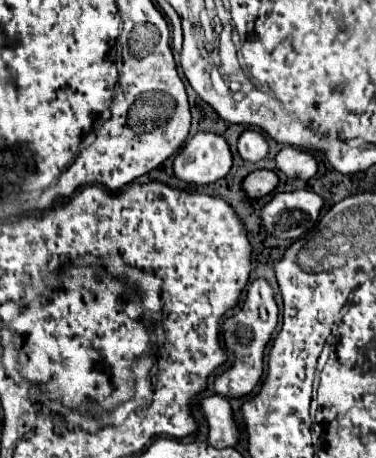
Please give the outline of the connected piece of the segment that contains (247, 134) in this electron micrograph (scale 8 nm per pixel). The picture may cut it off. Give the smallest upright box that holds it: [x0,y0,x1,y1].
[237,129,269,161]

